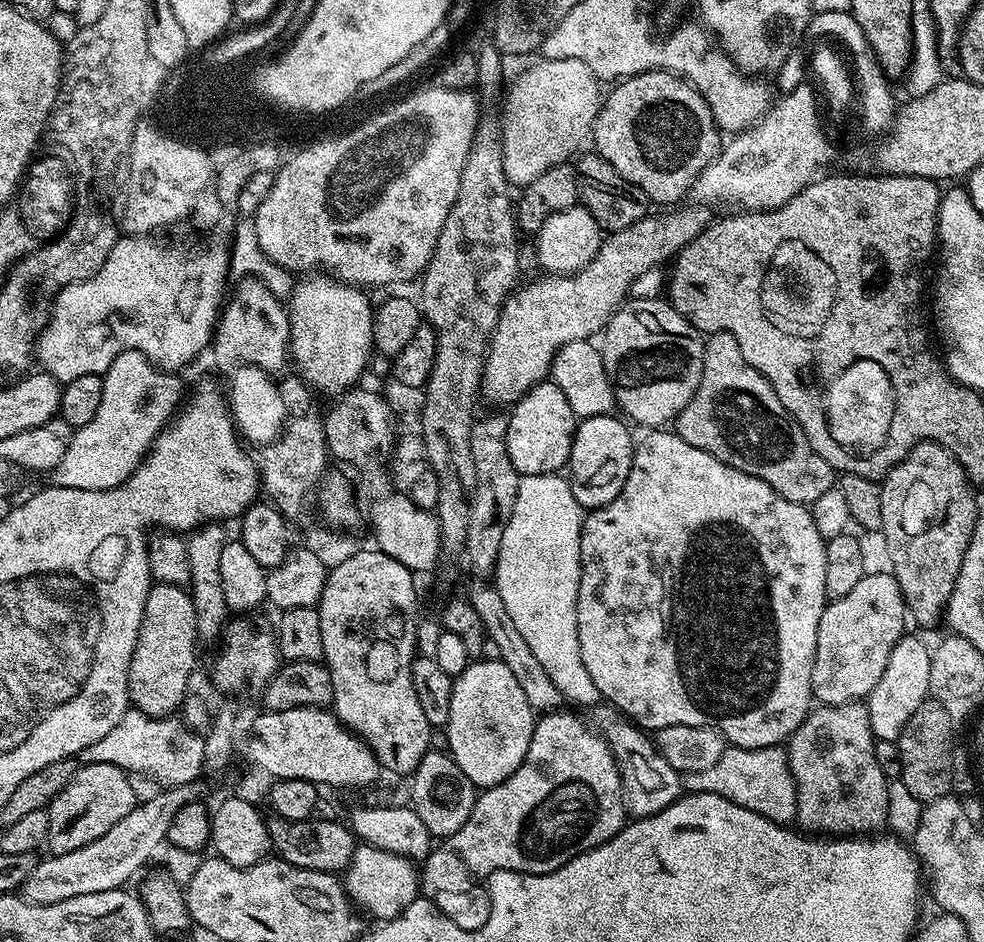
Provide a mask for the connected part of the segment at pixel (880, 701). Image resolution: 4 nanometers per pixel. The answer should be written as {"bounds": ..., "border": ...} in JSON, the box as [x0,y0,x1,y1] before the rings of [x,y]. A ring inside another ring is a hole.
{"bounds":[866,634,931,741],"border":[[[911,634],[901,636],[894,650],[890,650],[890,662],[886,662],[886,670],[882,678],[878,678],[878,686],[874,686],[874,690],[866,697],[872,735],[877,740],[899,741],[906,722],[910,722],[910,714],[914,714],[914,710],[918,710],[918,706],[929,699],[931,658],[929,646]]]}

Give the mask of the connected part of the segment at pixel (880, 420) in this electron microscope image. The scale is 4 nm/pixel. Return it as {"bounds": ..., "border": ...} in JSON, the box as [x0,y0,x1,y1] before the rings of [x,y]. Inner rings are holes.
{"bounds":[824,359,896,450],"border":[[[872,359],[855,360],[831,377],[824,389],[825,419],[840,445],[847,448],[868,447],[868,450],[883,447],[896,409],[893,384],[884,367]]]}

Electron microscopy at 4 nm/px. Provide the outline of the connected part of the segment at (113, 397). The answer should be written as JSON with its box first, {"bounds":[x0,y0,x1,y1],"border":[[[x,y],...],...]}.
{"bounds":[49,351,184,490],"border":[[[123,351],[103,373],[102,401],[93,421],[75,429],[68,449],[57,466],[49,471],[49,483],[56,488],[100,490],[116,488],[137,468],[178,410],[184,396],[180,376],[163,372],[140,351]]]}

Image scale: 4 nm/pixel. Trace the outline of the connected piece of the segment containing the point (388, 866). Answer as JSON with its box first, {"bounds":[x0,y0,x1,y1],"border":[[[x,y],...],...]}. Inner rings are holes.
{"bounds":[342,843,421,921],"border":[[[361,843],[354,850],[348,863],[346,869],[348,877],[345,875],[342,880],[348,899],[352,901],[353,905],[363,909],[365,913],[368,911],[373,916],[373,921],[392,920],[399,912],[411,908],[413,904],[417,903],[416,892],[421,891],[421,886],[417,865],[412,865],[412,862],[407,856],[400,856],[398,853],[391,853],[390,850]]]}

